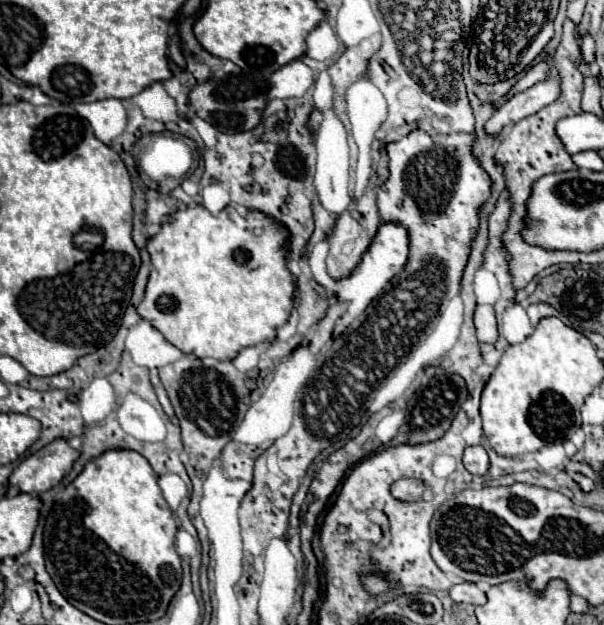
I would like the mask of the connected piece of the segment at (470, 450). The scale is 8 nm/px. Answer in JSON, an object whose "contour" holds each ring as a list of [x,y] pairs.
{"contour":[[[467,446],[465,454],[463,454],[463,464],[471,474],[485,474],[489,468],[489,458],[483,446]]]}

